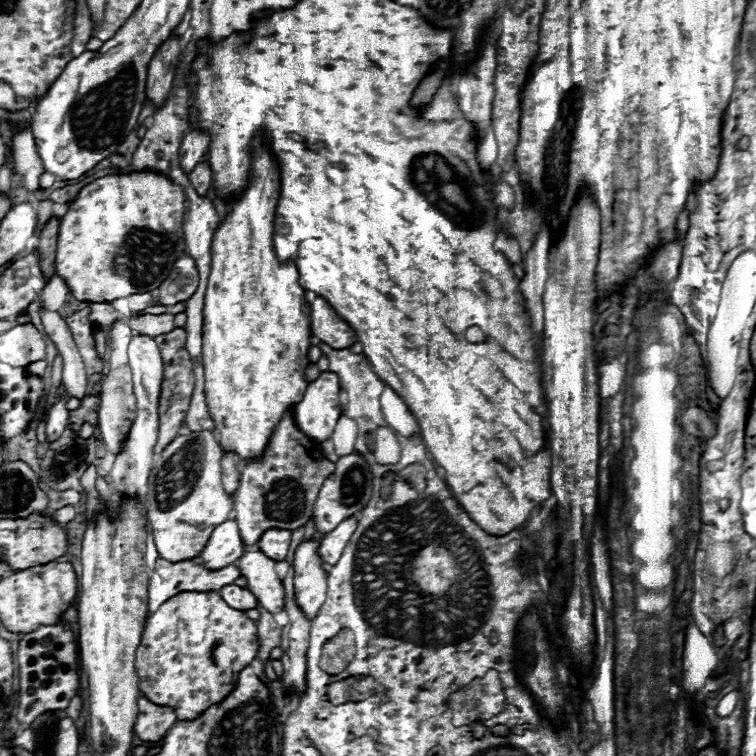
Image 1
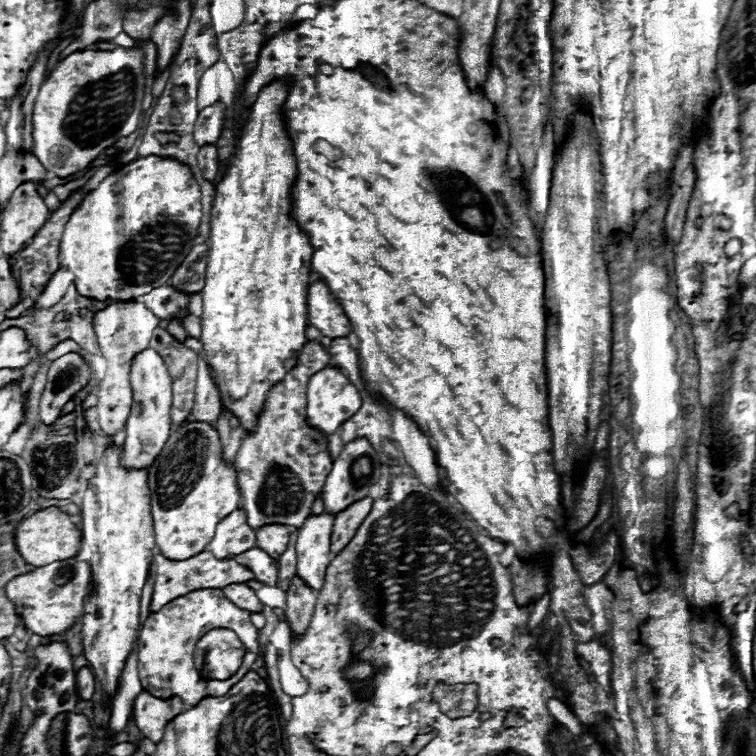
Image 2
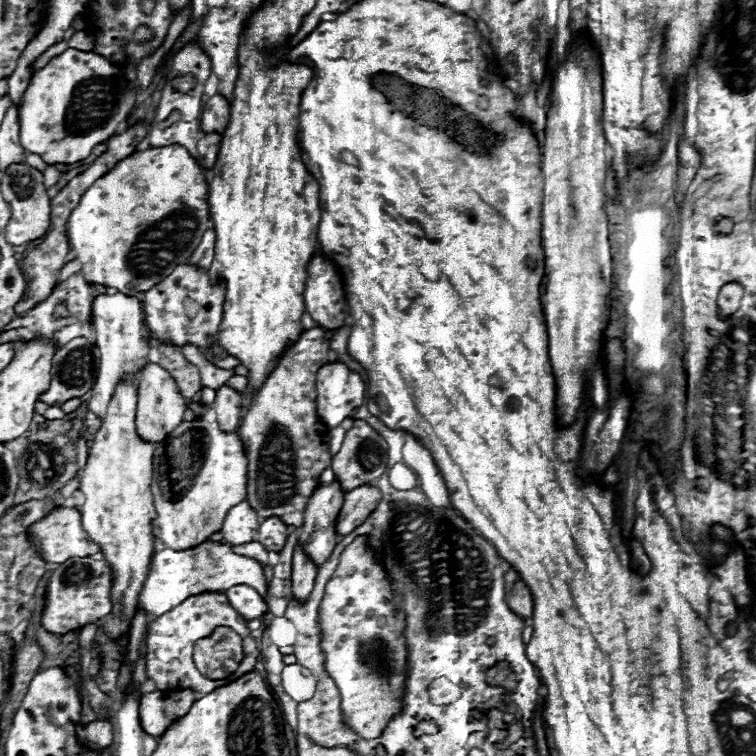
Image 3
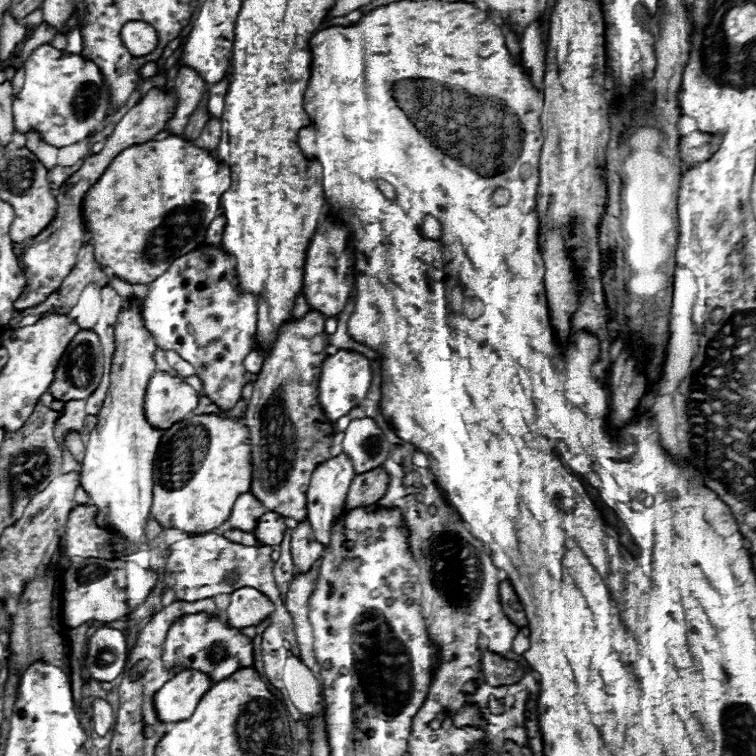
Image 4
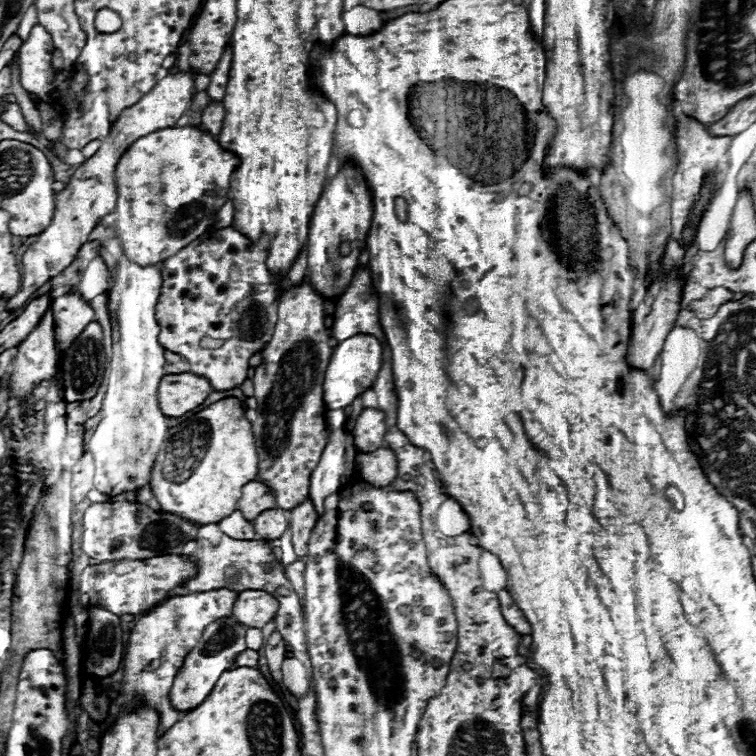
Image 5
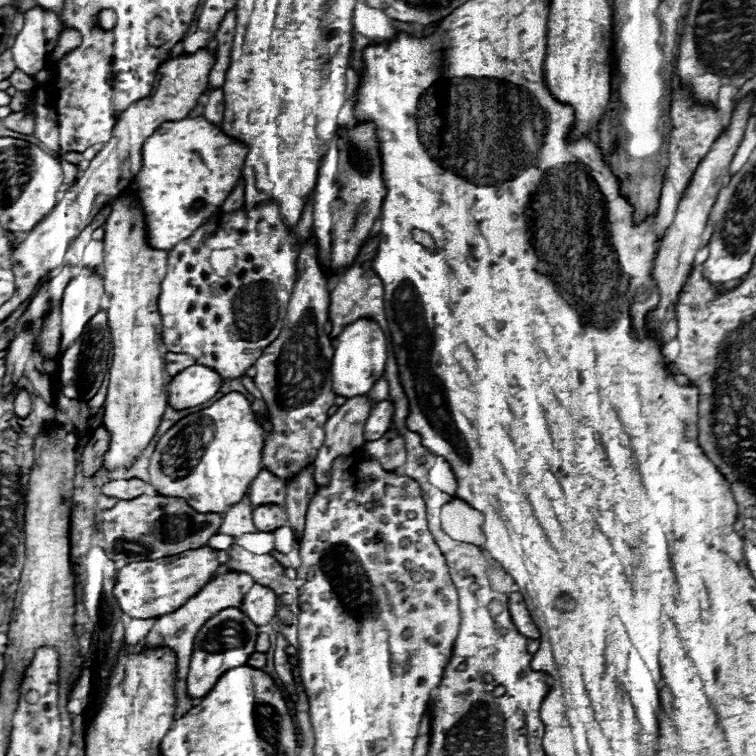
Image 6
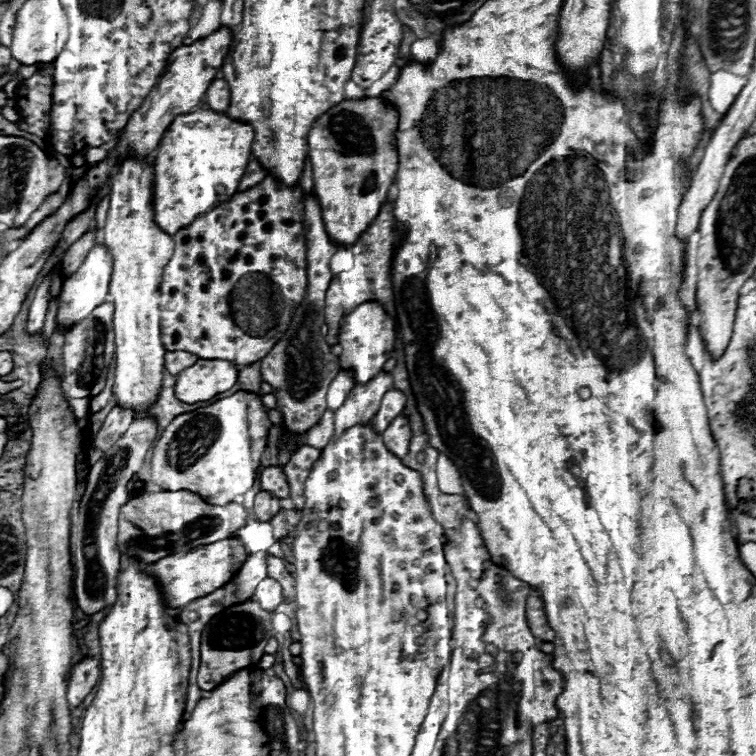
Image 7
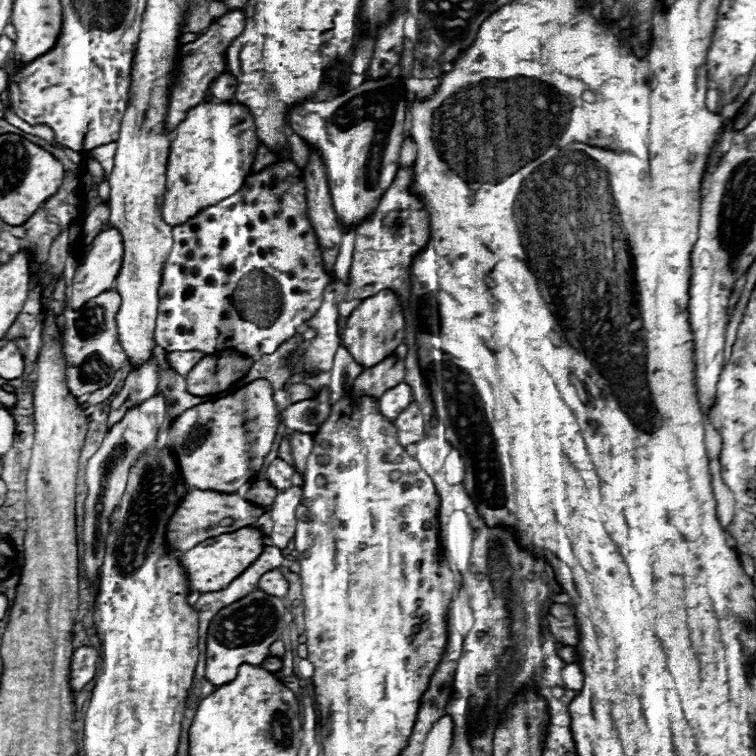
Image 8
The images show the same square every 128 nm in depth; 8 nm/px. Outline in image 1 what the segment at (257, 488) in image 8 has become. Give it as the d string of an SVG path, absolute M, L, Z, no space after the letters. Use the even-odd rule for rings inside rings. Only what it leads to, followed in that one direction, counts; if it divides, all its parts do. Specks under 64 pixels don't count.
M270 528L262 534L258 546L268 554L272 560L284 560L288 554L288 544L290 544L290 530L280 530L280 528Z

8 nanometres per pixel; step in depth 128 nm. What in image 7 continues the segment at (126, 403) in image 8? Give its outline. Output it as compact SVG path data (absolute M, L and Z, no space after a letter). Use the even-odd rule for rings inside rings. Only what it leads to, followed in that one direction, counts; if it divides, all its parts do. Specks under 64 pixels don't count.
M118 406L110 410L110 414L106 416L102 428L98 430L96 438L94 438L94 446L98 450L108 450L108 446L114 446L116 438L120 438L120 434L124 434L128 430L132 422L132 412L130 410L120 410Z

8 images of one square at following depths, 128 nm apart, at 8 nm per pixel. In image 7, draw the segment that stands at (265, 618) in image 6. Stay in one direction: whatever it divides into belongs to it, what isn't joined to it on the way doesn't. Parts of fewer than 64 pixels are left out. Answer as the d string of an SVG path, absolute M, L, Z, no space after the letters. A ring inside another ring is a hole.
M264 578L254 594L254 600L260 604L262 610L276 610L276 606L282 602L282 588L276 580Z

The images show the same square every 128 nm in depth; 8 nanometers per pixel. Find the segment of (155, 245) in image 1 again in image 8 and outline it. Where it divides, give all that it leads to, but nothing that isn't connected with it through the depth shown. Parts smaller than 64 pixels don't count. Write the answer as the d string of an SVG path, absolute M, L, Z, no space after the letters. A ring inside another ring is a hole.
M204 102L188 110L170 138L166 164L166 194L162 202L164 222L184 224L204 206L212 206L234 194L250 174L256 148L260 146L250 110L236 102Z

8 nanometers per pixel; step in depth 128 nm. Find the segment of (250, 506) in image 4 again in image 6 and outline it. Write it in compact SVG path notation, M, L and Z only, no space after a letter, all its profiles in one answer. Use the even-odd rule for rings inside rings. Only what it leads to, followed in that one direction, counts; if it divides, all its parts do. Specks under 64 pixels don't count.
M262 470L248 488L248 496L252 506L264 506L264 502L276 502L276 504L284 504L286 498L286 482L282 482L280 478L276 478L274 474L270 474L268 470Z

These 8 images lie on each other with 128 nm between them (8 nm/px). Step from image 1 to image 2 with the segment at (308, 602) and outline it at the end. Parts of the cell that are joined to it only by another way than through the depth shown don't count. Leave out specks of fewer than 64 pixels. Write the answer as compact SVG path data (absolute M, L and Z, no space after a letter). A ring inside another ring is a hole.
M330 514L320 516L308 516L308 520L298 528L298 540L296 540L296 576L304 580L306 586L310 586L314 592L320 592L324 586L326 568L332 560L330 552L330 534L332 534L334 518Z

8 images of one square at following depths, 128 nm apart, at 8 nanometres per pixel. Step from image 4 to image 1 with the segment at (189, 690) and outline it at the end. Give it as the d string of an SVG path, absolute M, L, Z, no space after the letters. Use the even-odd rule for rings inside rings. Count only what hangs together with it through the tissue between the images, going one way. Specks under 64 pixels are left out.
M144 696L138 700L138 710L140 714L134 724L134 732L144 742L160 742L176 722L176 712L172 708L152 704Z

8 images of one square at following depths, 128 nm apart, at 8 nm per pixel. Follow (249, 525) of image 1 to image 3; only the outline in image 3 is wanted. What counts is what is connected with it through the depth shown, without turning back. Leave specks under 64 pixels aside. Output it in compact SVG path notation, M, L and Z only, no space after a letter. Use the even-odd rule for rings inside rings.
M316 326L312 330L304 330L300 340L294 342L284 356L280 358L276 370L266 378L262 390L252 400L242 426L238 430L240 440L244 442L244 454L248 458L248 486L246 486L246 500L256 510L260 518L276 516L286 526L302 526L304 524L304 510L318 486L320 474L330 466L332 454L330 450L330 428L320 422L316 414L316 370L328 362L330 344L326 338L326 330Z

